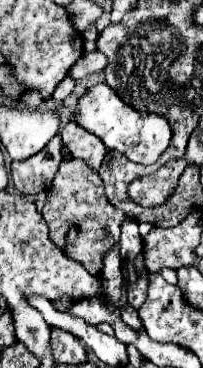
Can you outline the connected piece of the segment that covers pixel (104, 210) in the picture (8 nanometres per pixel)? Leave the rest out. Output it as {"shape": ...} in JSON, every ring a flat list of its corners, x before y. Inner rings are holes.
{"shape":[[65,160,59,168,59,172,55,174,53,186,49,190,47,196,47,204,43,208,43,218,49,226,49,236,51,240,63,248,65,246,65,232,69,228,69,224,77,224,77,228,81,228,77,244,73,244,73,248,67,248,65,254,71,256,73,260,81,262,91,274,101,274,101,256,105,252,105,248,109,248,109,244,117,244,117,232,121,226,121,220,125,218,125,212,117,208,113,208,107,200,107,196,103,194,103,184,99,174,89,172,89,168,85,168,85,164,81,164,81,160]]}

